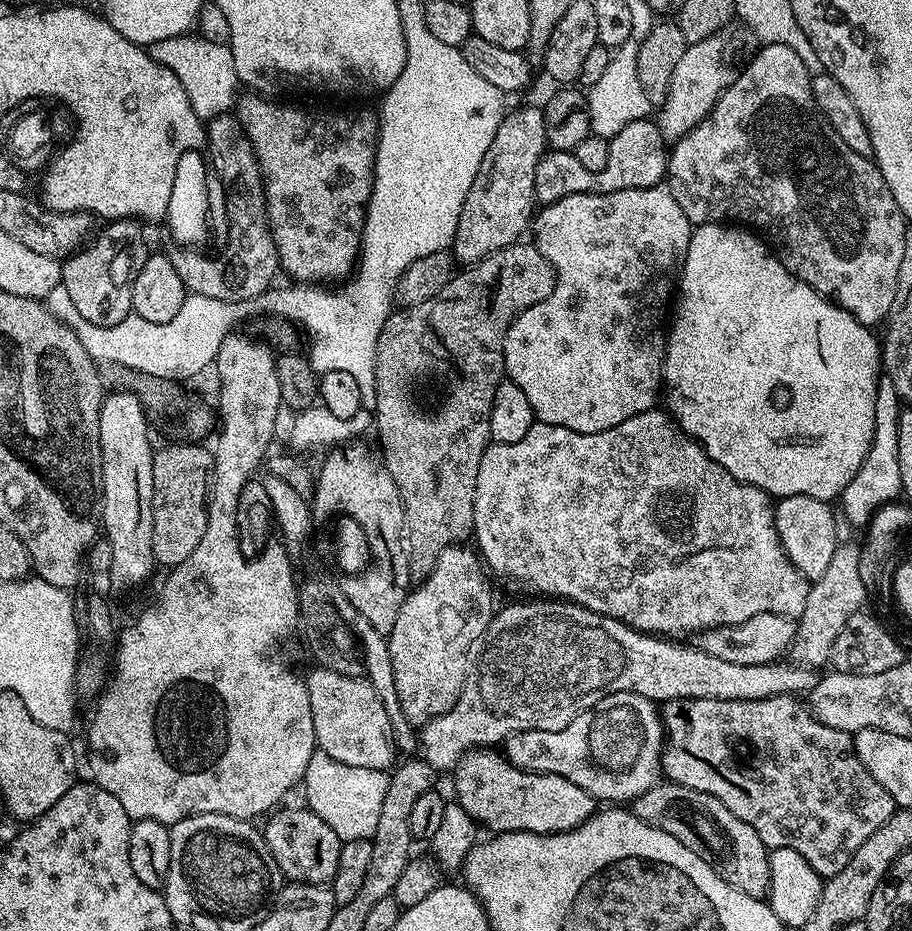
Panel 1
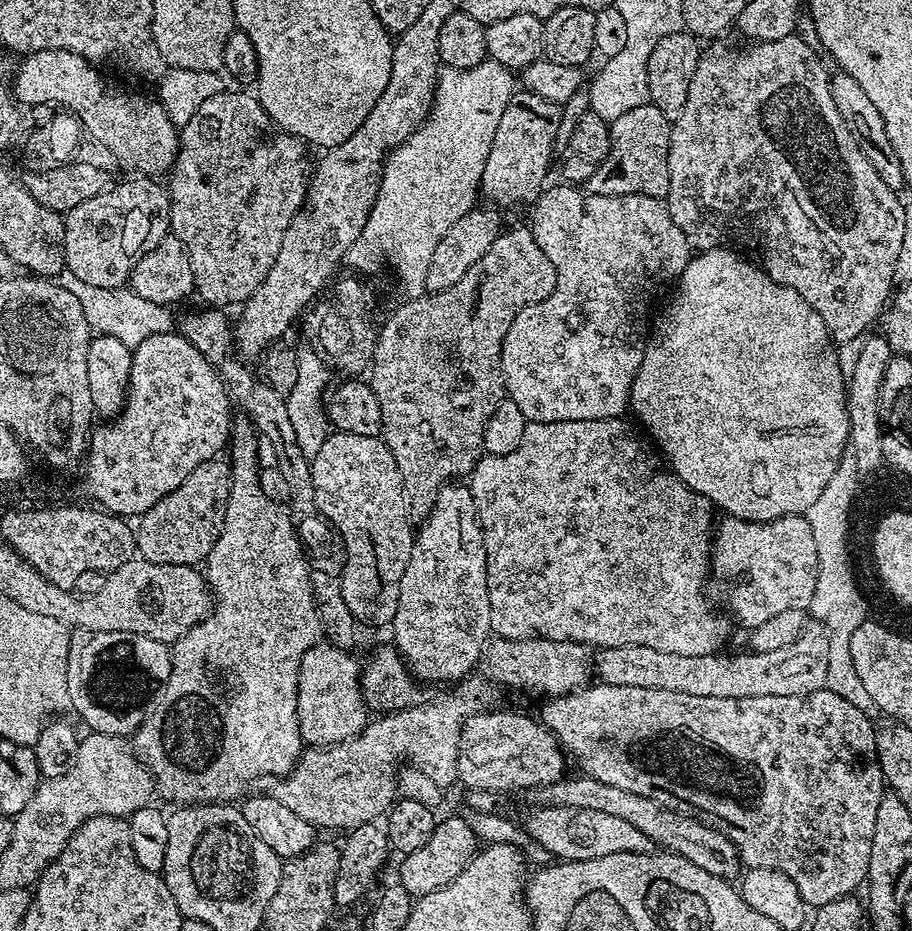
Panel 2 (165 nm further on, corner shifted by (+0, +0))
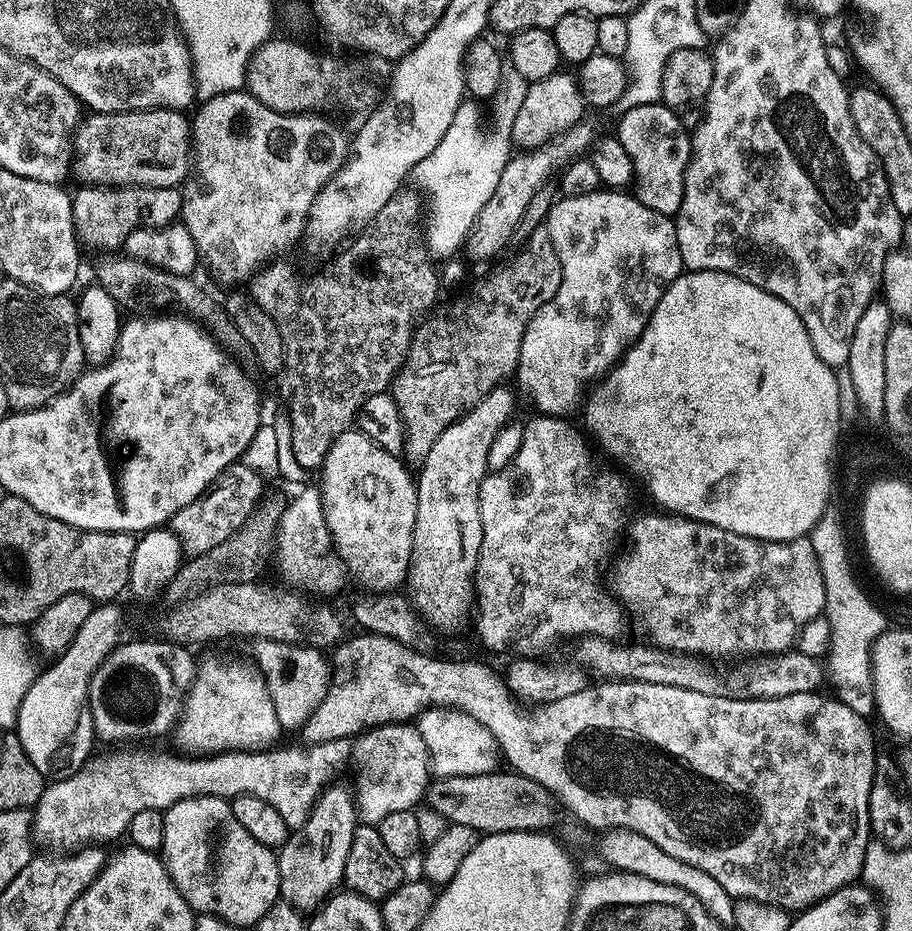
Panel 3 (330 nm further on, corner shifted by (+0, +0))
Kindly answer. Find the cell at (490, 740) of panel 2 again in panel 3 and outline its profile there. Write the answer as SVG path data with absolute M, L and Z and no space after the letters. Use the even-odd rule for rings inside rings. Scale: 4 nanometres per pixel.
M433 706L419 713L418 735L427 753L428 767L437 777L441 776L473 776L497 771L498 745L496 739L470 714L461 712L459 708Z

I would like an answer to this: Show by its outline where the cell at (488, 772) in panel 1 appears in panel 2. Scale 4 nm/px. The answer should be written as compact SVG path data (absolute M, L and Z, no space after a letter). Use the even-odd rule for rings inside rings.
M543 806L544 808L536 808L528 816L528 821L523 821L522 827L530 834L530 838L544 846L550 852L553 858L565 860L589 860L590 858L598 858L599 856L609 856L615 852L650 852L653 851L654 845L650 838L646 838L646 834L642 834L642 830L638 830L638 826L630 826L630 822L622 822L622 818L614 818L614 814L602 814L602 810L588 810L586 808L570 808L567 806Z

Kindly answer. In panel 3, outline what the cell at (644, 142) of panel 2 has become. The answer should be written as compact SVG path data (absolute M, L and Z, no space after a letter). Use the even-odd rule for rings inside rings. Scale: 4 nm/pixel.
M662 102L634 106L619 117L618 135L626 154L630 154L630 162L634 162L634 195L642 202L642 206L650 206L650 210L658 210L658 214L675 217L676 211L682 206L682 192L686 168L692 157L692 137L689 129L684 129L681 117L672 108Z

